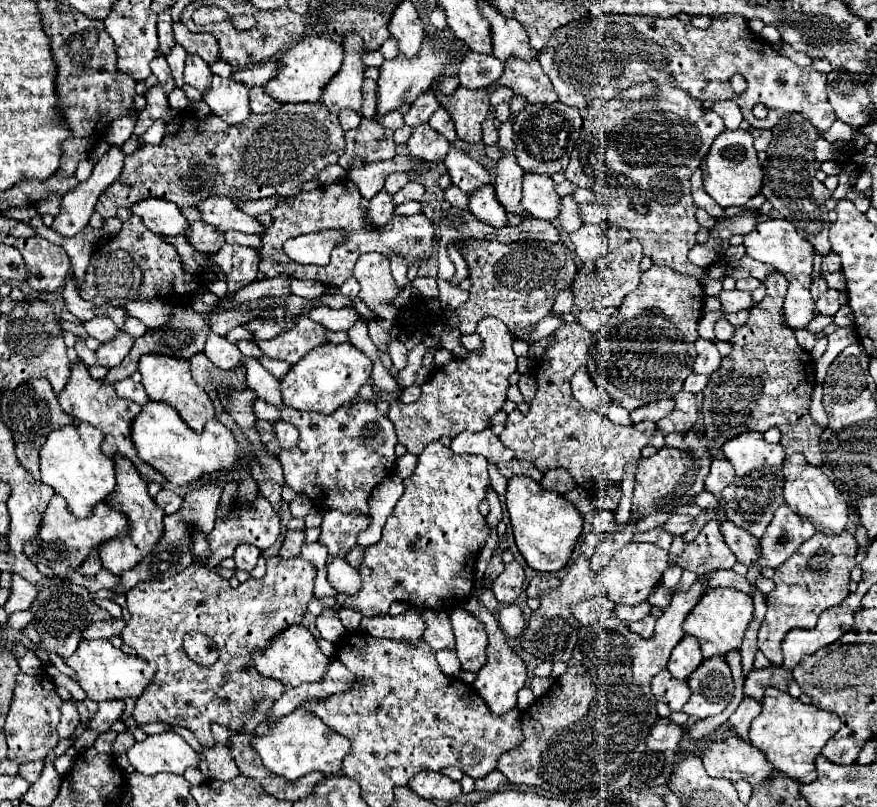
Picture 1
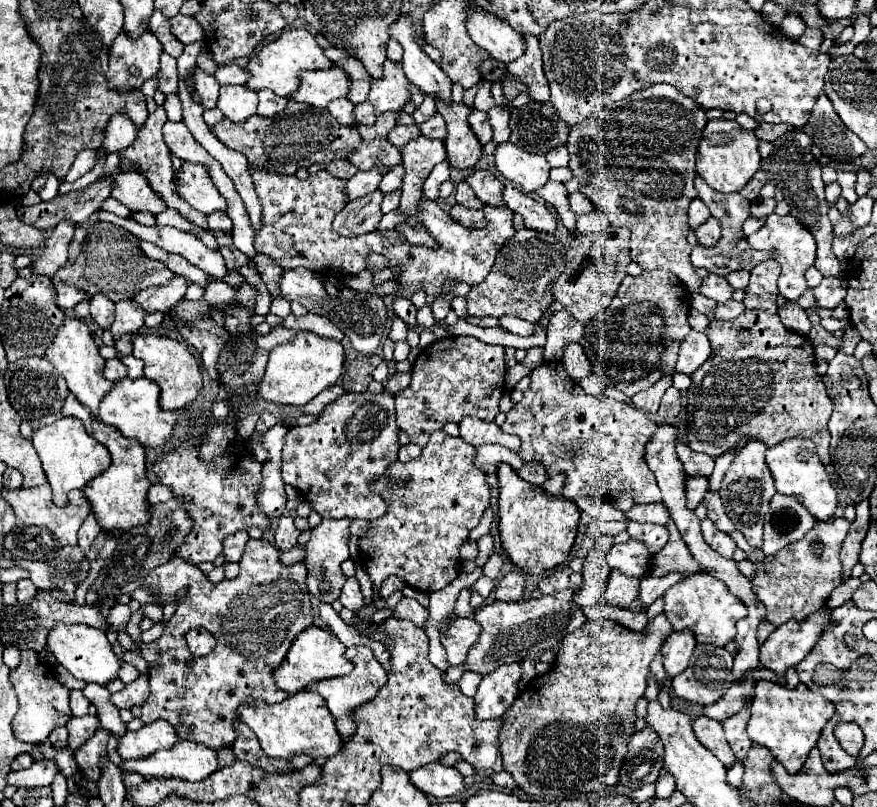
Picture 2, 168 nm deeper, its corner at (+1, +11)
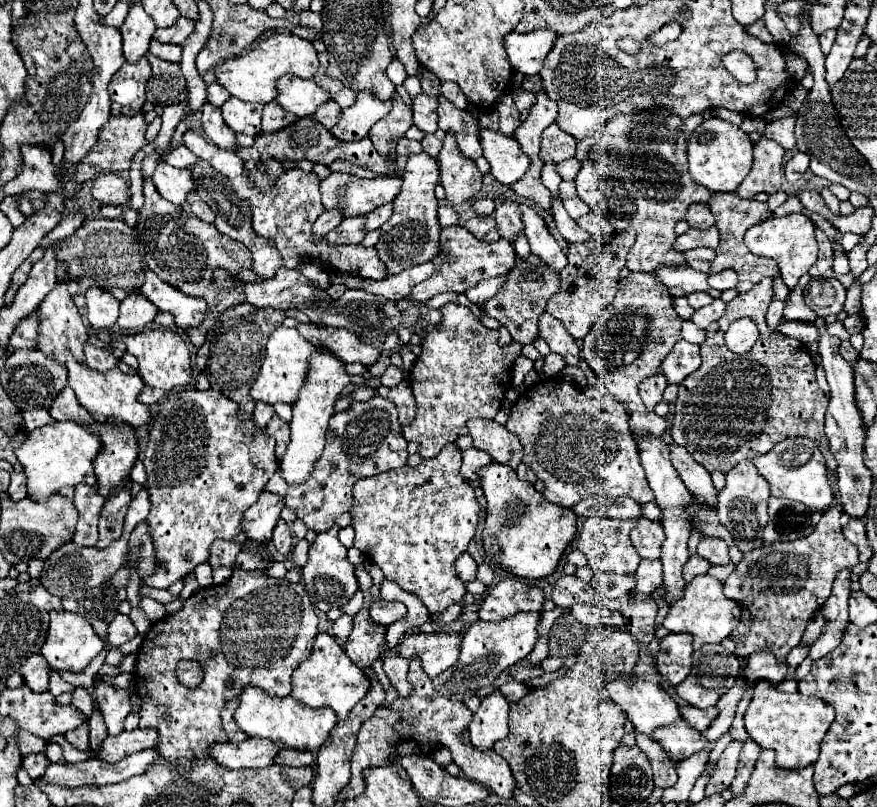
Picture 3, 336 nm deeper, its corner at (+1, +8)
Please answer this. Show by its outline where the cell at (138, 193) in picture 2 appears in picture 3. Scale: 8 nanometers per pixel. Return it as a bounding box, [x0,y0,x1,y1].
[91,173,129,205]

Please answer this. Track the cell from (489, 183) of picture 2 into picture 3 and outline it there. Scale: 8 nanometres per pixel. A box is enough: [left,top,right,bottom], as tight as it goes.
[495,201,523,241]

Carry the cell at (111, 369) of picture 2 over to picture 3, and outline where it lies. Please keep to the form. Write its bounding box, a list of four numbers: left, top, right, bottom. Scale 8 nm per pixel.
[85,341,119,371]

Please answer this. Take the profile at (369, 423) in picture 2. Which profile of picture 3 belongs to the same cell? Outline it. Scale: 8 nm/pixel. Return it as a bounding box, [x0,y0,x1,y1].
[285,395,407,533]

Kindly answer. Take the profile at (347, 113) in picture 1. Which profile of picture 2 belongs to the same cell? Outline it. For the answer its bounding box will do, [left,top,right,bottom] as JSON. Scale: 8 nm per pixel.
[327,98,355,126]

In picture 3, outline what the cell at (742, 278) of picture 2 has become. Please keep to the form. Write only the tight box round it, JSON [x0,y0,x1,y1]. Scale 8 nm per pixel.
[707,269,737,291]

